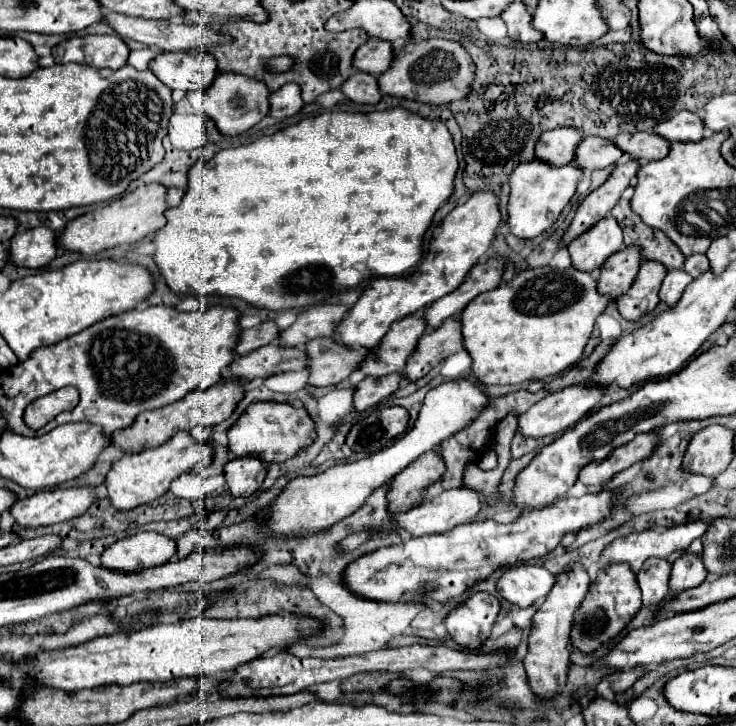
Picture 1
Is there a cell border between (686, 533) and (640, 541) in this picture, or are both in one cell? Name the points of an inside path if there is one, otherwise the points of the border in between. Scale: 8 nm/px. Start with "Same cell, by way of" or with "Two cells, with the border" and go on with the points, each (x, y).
Same cell, by way of (663, 540)

